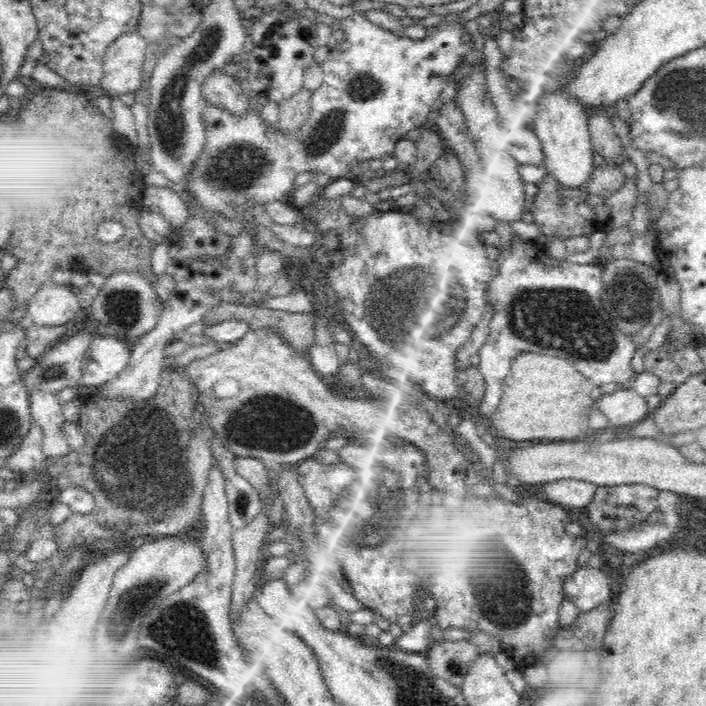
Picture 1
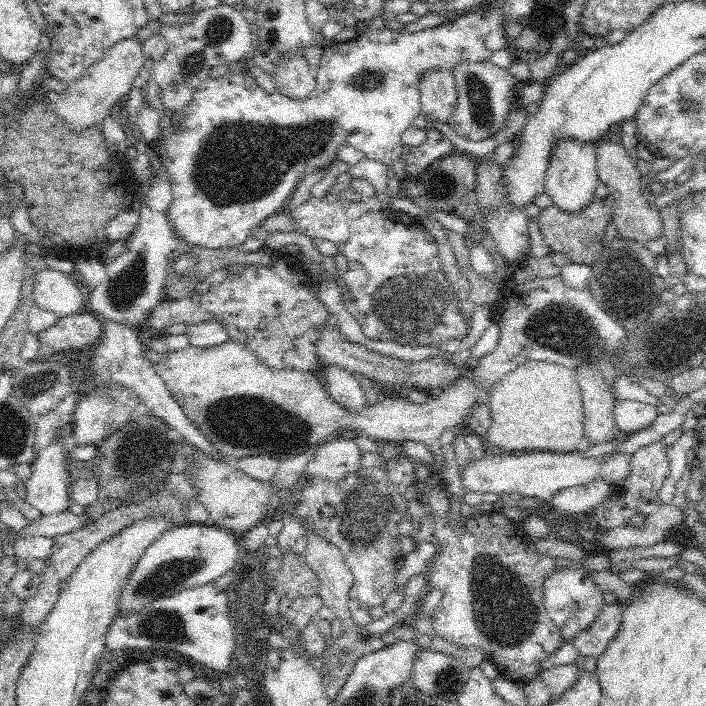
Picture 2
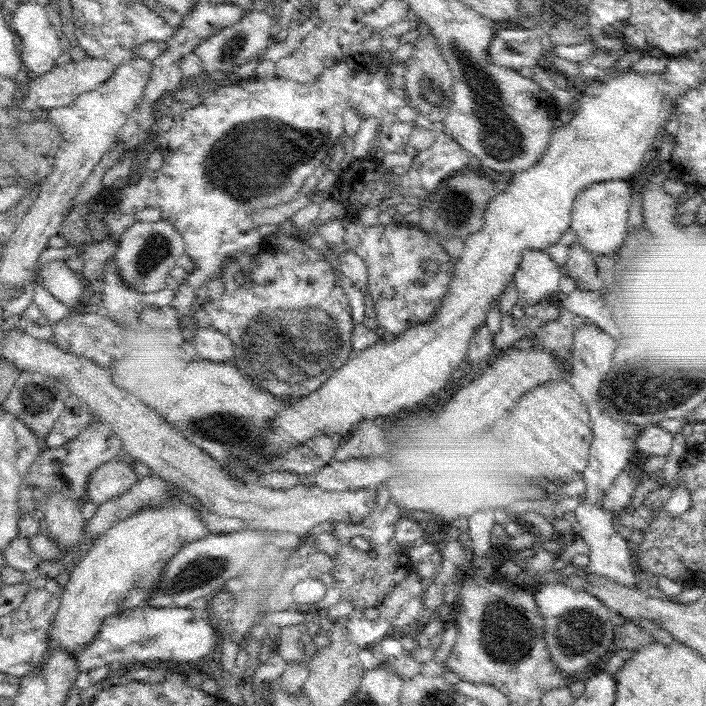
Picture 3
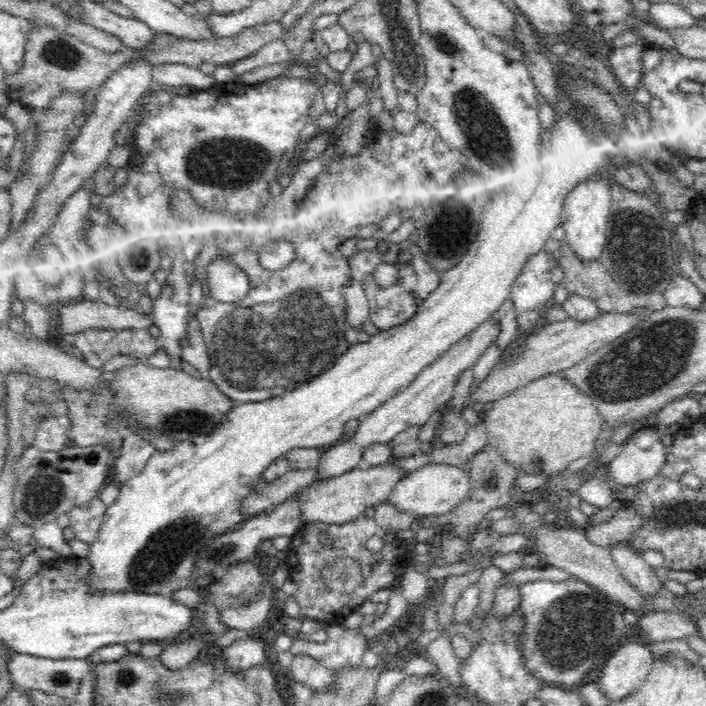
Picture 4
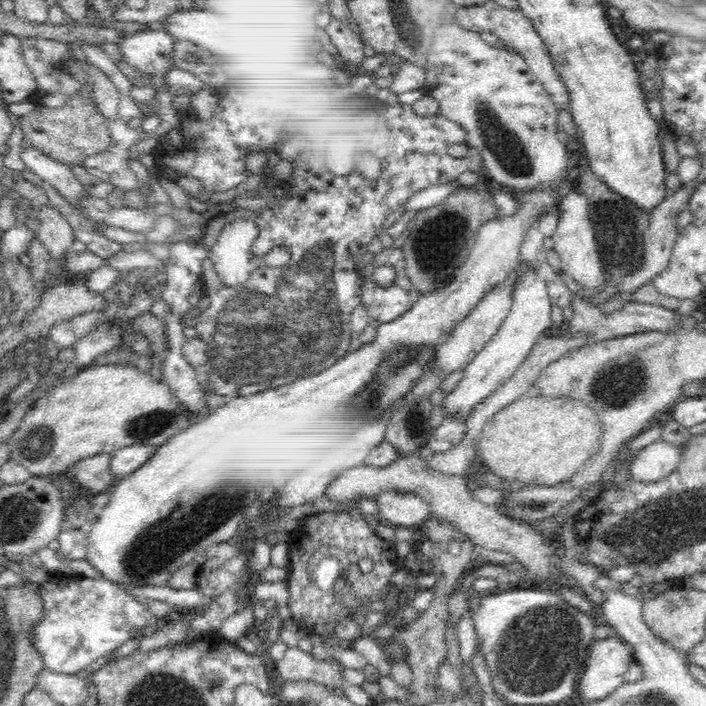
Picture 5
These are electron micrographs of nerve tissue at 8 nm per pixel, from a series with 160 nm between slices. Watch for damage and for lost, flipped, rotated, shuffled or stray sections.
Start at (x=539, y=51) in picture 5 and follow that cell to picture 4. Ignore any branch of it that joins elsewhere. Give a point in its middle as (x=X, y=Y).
(x=486, y=13)

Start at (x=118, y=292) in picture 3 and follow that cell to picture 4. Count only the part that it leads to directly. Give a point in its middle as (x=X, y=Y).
(x=67, y=231)

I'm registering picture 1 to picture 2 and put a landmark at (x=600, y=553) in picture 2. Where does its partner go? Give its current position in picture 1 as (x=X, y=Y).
(x=602, y=548)

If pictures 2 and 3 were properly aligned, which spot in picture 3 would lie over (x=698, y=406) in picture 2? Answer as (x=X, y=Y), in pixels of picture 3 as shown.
(x=704, y=431)

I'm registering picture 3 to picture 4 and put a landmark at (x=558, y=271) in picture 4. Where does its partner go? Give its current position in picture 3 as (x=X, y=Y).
(x=565, y=285)

